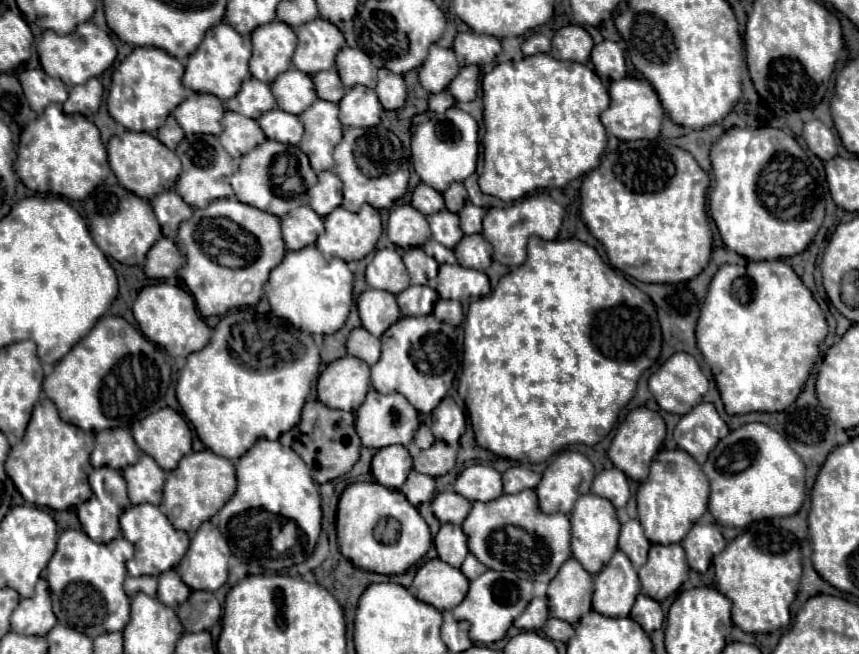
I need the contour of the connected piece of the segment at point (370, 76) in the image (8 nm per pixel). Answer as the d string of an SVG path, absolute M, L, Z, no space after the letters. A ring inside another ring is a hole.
M344 47L336 57L336 71L348 89L354 85L364 85L370 89L376 87L376 67L360 49Z

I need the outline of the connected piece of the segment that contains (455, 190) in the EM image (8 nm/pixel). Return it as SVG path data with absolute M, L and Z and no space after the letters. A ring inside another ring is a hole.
M452 183L452 185L442 193L442 197L444 197L444 201L446 201L446 209L452 211L452 213L458 213L458 211L464 207L464 203L466 203L468 193L466 193L466 189L464 189L462 183Z

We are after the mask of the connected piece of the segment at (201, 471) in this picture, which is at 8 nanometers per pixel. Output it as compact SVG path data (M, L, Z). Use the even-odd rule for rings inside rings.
M204 449L200 453L190 453L188 457L182 457L180 465L168 473L160 509L174 525L174 529L192 535L204 521L214 517L224 507L224 503L232 497L234 491L236 491L236 471L232 461L212 453L210 449Z

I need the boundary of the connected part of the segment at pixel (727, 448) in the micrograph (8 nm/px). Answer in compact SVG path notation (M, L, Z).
M748 423L740 429L730 431L728 437L718 441L702 469L710 481L708 511L722 527L746 527L752 521L760 519L788 517L798 513L804 503L804 463L790 449L788 441L764 423Z

